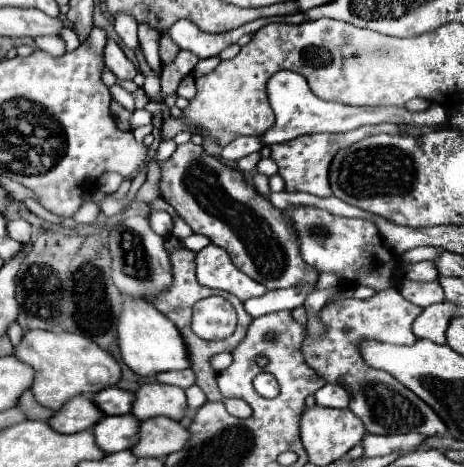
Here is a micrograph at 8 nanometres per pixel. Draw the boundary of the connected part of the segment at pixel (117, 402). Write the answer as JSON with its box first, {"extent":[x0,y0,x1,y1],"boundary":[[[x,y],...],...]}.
{"extent":[95,387,135,415],"boundary":[[[109,387],[109,389],[103,389],[95,395],[95,403],[105,415],[131,413],[133,399],[135,399],[135,395],[131,391],[125,391],[119,387]]]}

